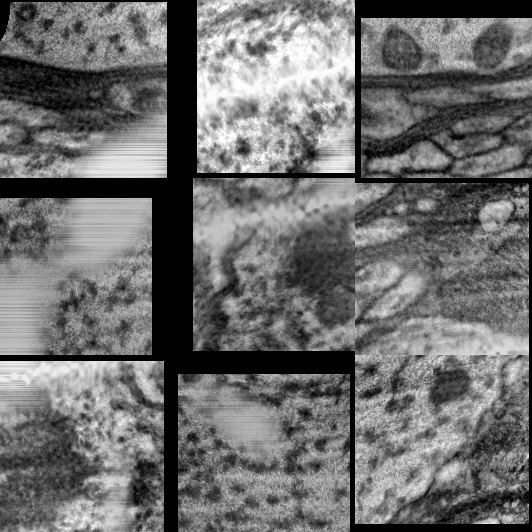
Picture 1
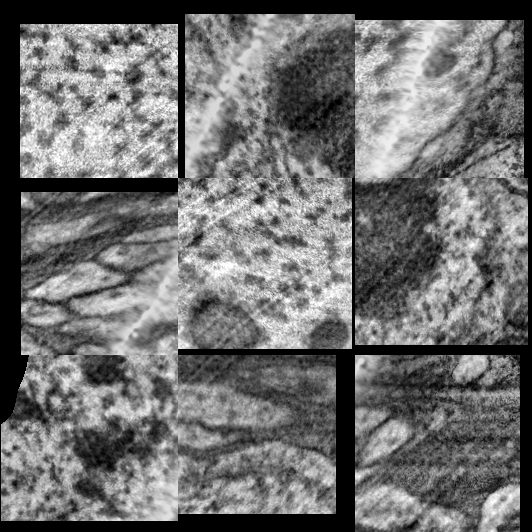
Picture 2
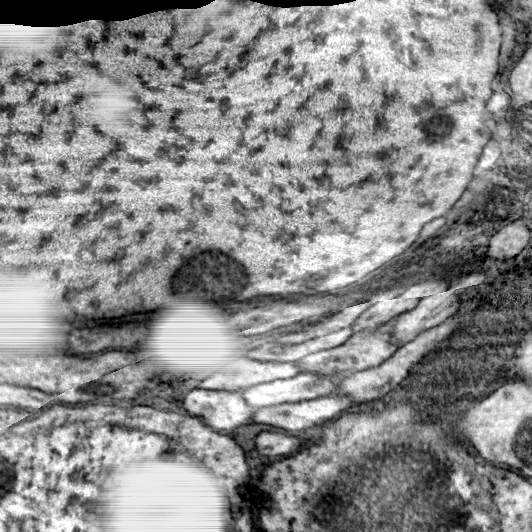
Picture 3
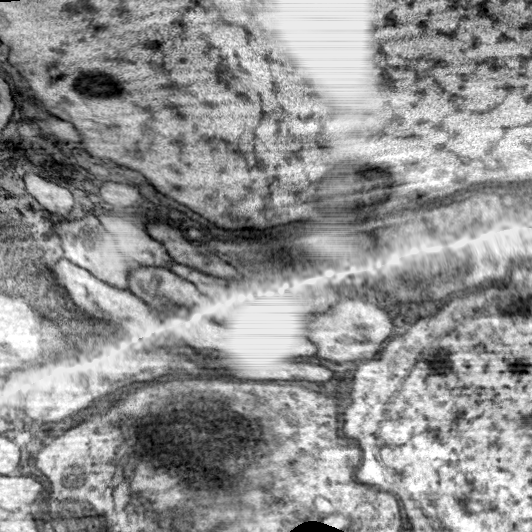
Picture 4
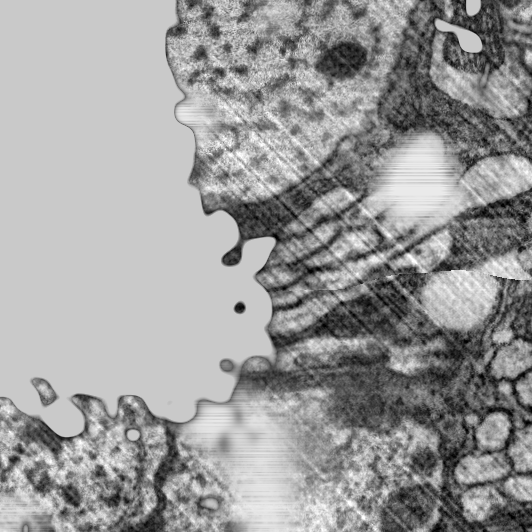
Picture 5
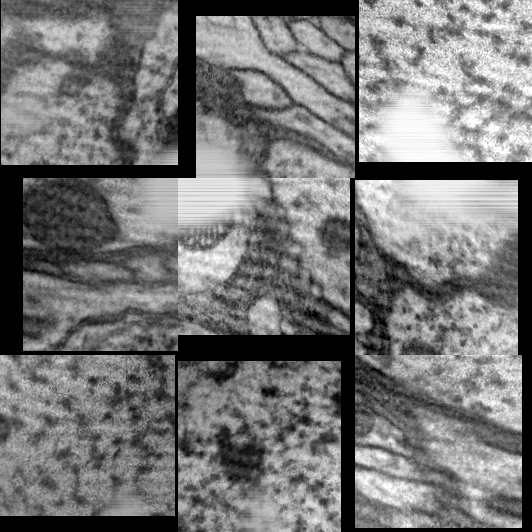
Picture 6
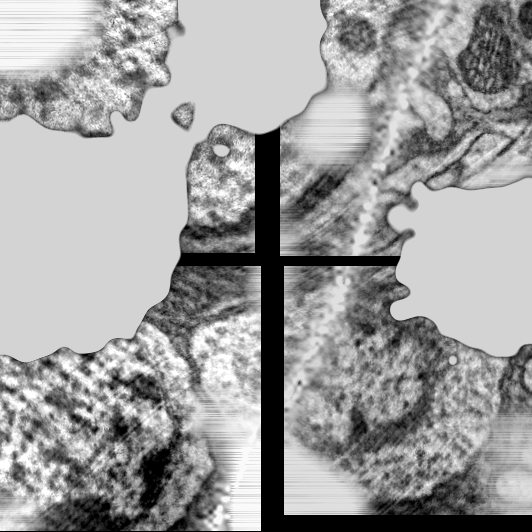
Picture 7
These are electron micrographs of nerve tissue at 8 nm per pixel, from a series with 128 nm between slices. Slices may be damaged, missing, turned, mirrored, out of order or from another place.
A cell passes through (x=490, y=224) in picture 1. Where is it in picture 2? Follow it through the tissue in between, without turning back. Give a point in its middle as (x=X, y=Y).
(x=470, y=363)

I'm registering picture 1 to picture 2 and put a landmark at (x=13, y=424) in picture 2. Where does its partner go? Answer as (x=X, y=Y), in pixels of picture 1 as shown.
(x=221, y=128)

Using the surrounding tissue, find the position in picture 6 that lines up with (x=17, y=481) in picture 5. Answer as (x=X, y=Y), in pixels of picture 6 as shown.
(x=263, y=499)

